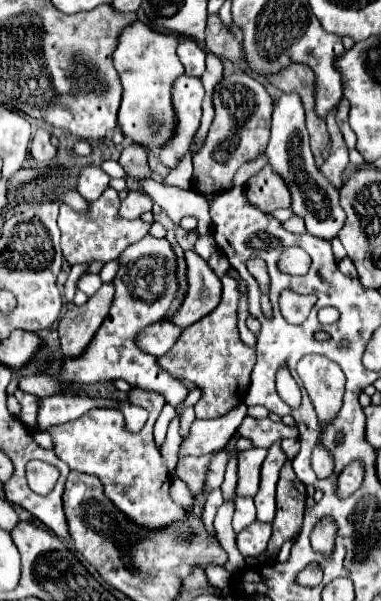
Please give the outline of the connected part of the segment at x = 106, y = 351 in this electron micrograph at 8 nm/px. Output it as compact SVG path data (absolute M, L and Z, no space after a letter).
M144 236L144 240L138 240L136 244L130 244L118 258L120 268L116 278L112 280L116 292L110 306L108 316L104 318L104 324L98 328L96 336L90 340L88 348L80 356L64 358L60 362L58 376L38 374L38 376L24 376L20 378L18 388L36 396L56 396L62 394L70 386L84 386L104 380L127 381L131 386L158 392L164 396L166 402L174 404L176 408L186 398L186 386L172 376L168 376L166 370L162 370L156 364L156 358L150 354L144 354L136 344L134 336L148 324L158 322L164 318L170 302L174 300L174 294L178 290L176 284L176 260L172 246L166 238L152 238Z

